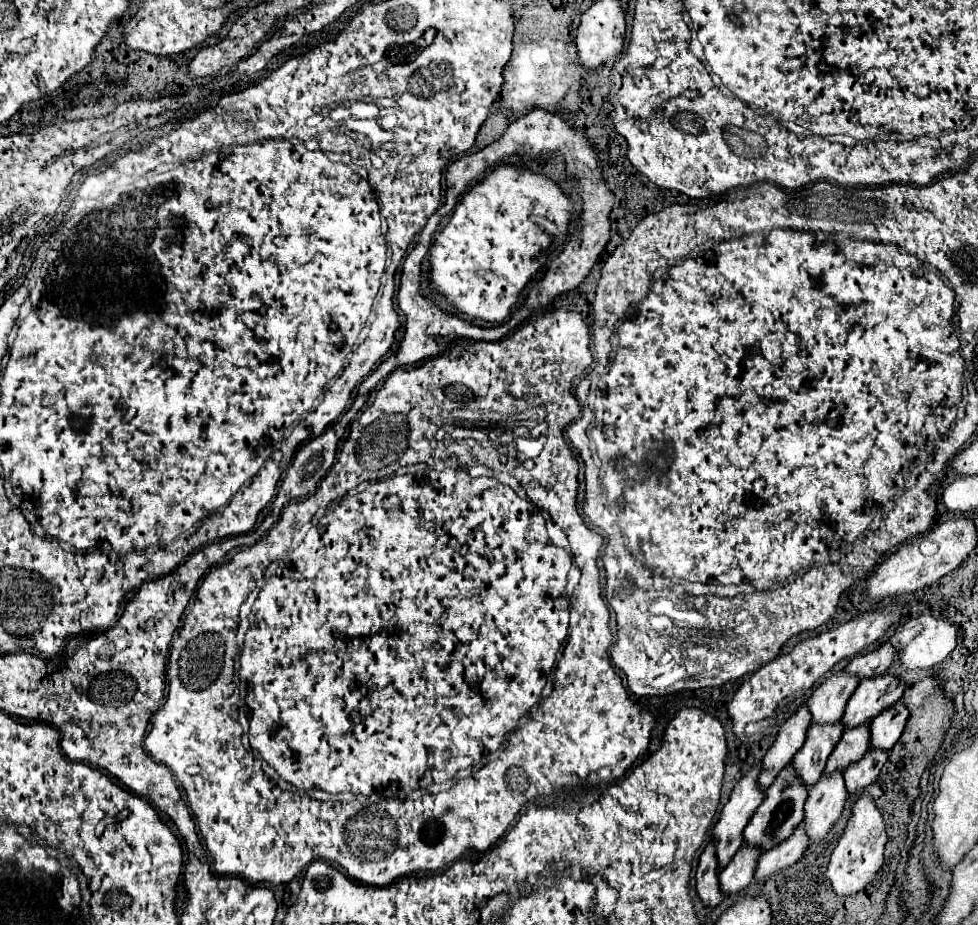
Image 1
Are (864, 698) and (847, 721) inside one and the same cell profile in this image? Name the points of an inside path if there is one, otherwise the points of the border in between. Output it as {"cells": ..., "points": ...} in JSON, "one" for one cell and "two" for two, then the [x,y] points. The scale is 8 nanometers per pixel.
{"cells":"one","points":[[852,709]]}

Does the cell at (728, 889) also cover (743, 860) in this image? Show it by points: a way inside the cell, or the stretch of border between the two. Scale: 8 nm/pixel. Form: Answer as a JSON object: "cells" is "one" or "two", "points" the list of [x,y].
{"cells":"one","points":[[738,883]]}

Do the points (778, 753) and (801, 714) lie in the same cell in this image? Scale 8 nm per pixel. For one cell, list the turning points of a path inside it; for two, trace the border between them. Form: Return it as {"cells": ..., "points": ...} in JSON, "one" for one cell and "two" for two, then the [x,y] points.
{"cells":"one","points":[[783,738]]}

